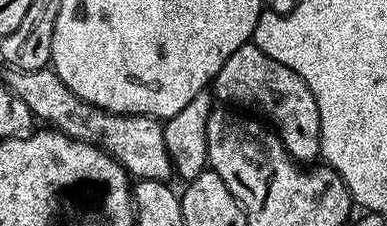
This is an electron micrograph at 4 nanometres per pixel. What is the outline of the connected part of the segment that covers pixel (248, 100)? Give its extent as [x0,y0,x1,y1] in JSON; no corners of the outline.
[210,44,322,164]

